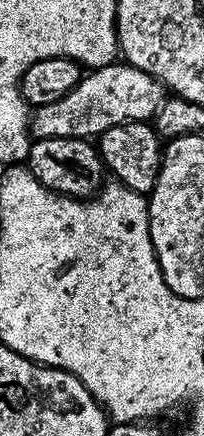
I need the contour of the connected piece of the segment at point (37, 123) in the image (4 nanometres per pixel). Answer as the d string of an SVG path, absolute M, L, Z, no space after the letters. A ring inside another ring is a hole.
M112 62L103 68L96 68L80 75L77 86L65 94L65 98L57 98L57 102L38 105L30 113L29 132L35 140L47 138L83 139L97 138L105 130L113 126L121 126L130 120L150 121L156 110L165 99L165 87L160 80L155 80L145 70L137 70L132 64L126 62Z

